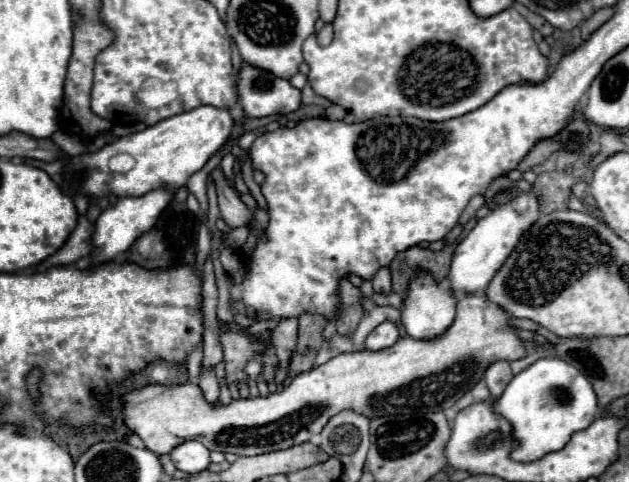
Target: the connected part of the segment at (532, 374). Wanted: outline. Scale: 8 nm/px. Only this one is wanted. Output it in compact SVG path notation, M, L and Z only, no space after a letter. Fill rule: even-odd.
M545 357L515 375L495 401L495 413L511 423L511 437L515 449L511 459L519 463L533 463L547 453L563 449L573 433L589 427L597 413L597 397L591 383L573 365L563 359Z

